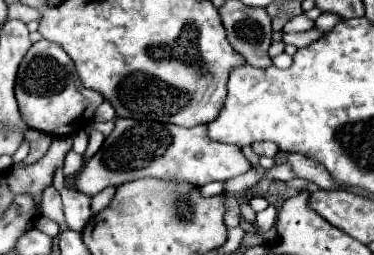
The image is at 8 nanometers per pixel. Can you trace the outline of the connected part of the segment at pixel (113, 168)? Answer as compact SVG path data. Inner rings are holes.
M115 119L115 129L109 137L105 137L101 149L83 165L77 175L79 191L95 197L105 187L119 187L123 183L143 179L143 177L159 177L159 179L177 179L189 181L197 187L203 187L211 181L227 181L237 175L243 175L251 169L251 163L245 159L239 147L209 141L205 125L197 125L191 129L167 125L167 123L151 123L151 121L135 121L135 119Z

